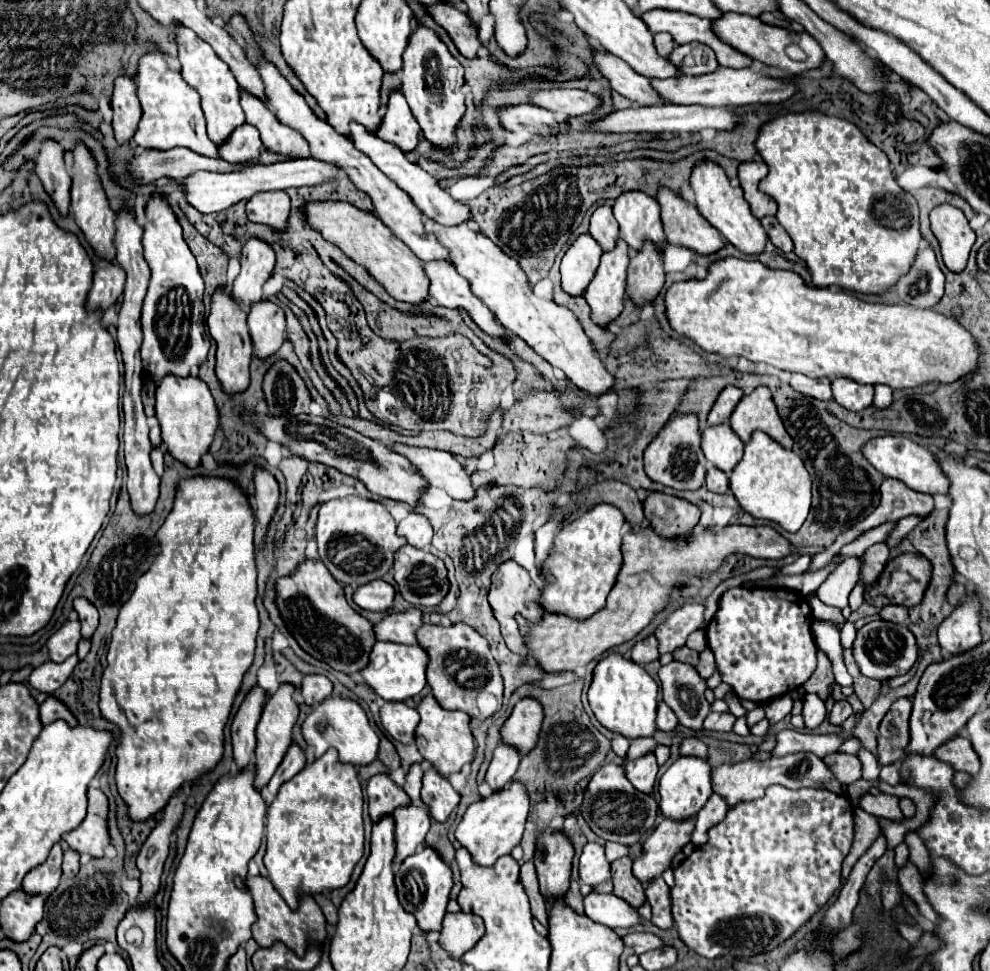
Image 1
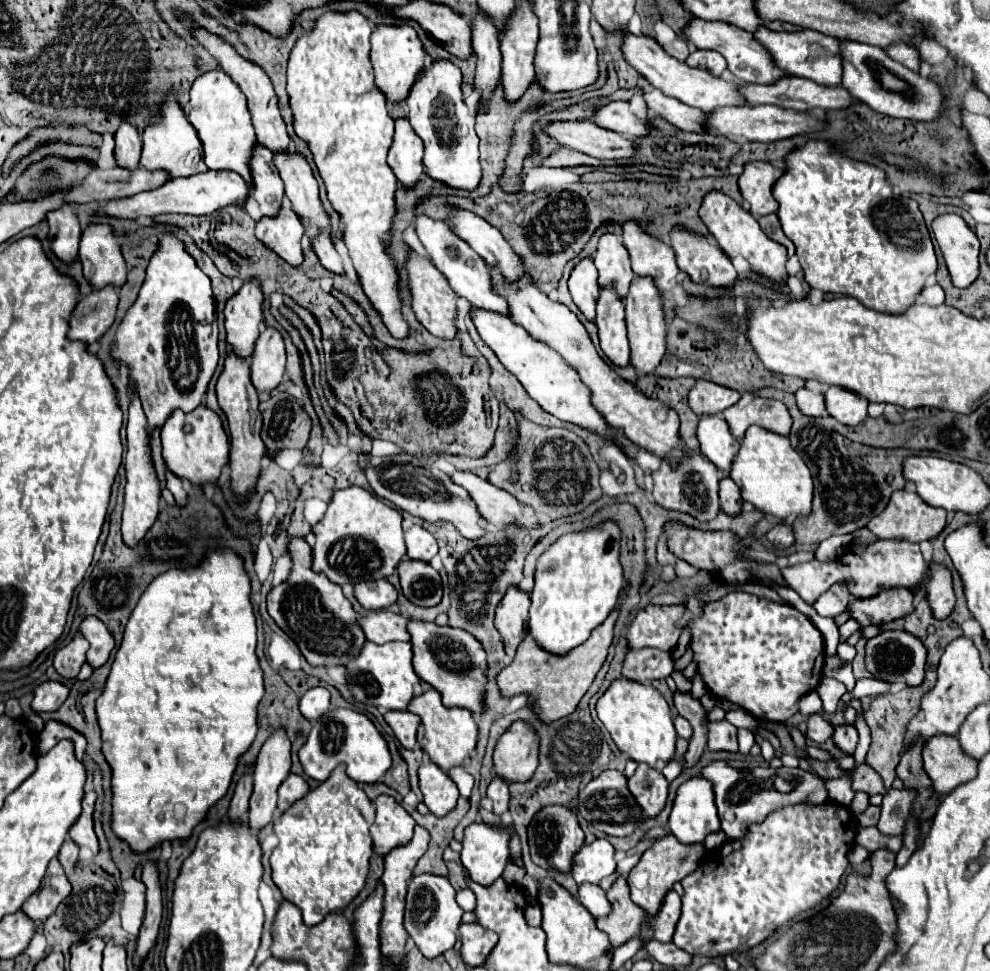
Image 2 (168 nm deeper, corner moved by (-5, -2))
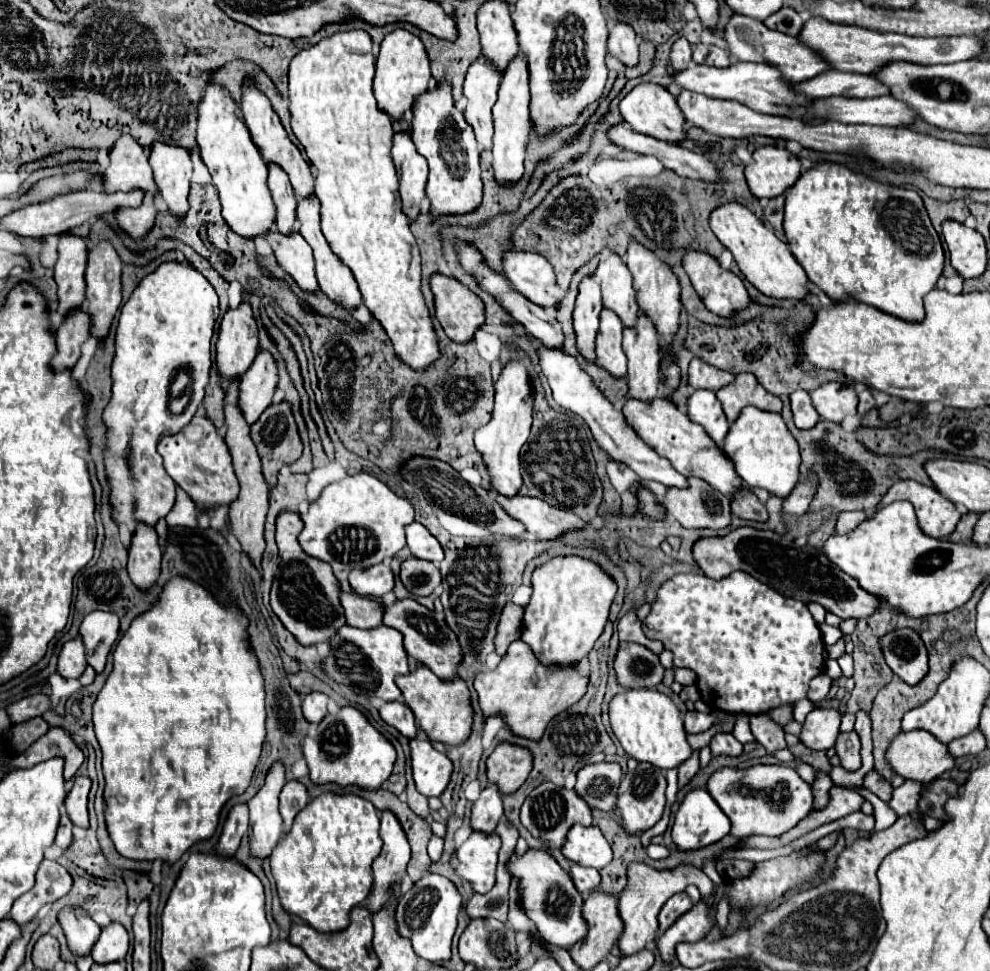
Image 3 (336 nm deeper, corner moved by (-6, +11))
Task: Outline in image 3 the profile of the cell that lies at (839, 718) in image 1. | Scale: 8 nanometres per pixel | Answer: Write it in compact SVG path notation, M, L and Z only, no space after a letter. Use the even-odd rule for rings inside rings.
M856 731L840 733L838 743L836 743L836 751L840 757L840 765L846 771L856 771L862 765L860 763L860 739L858 739Z

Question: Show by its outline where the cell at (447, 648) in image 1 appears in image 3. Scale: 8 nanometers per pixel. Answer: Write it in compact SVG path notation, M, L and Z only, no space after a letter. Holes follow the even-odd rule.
M400 599L392 605L384 605L382 623L394 627L404 637L404 649L408 655L418 659L422 665L430 667L440 679L456 677L458 663L462 661L462 651L458 647L456 635L446 627L446 621L438 621L434 611L416 603L414 599Z

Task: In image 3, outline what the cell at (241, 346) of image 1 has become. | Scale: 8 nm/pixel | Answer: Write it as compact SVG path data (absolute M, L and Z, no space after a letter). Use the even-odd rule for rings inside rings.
M234 383L234 387L230 387L230 391L226 391L226 423L228 423L228 433L224 437L228 449L230 449L230 457L232 457L232 467L236 473L236 479L240 483L240 495L238 499L230 505L230 513L228 513L228 521L230 521L230 531L232 535L238 539L238 543L242 545L242 551L250 557L250 561L254 563L254 567L262 573L262 555L266 549L266 541L264 541L264 519L266 519L266 511L268 511L268 487L266 481L262 479L262 471L258 465L258 453L254 451L254 443L250 439L250 427L244 423L242 413L238 413L238 383Z

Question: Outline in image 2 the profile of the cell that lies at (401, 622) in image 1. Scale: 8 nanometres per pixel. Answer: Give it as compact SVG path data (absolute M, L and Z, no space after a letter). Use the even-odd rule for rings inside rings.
M381 610L381 612L371 612L359 618L359 624L363 626L369 642L375 642L375 644L385 644L393 640L409 642L409 632L407 632L409 618L407 616Z

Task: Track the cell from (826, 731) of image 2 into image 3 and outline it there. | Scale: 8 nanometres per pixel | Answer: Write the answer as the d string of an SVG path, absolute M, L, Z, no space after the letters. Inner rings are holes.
M814 709L802 725L800 741L812 751L828 751L836 745L836 737L840 733L840 717L842 715L836 709Z

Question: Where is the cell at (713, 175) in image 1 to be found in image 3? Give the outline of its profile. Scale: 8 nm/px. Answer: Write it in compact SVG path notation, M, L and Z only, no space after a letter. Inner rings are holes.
M728 203L718 207L710 215L710 227L720 239L720 243L734 255L742 275L766 297L776 299L796 299L804 301L810 293L808 277L798 261L790 255L790 249L784 241L780 241L772 229L768 229L756 215L752 215L740 203Z

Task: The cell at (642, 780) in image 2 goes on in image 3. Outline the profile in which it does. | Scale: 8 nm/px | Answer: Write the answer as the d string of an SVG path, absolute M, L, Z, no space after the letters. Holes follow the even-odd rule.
M638 763L638 767L622 777L622 783L618 787L618 815L620 815L620 827L626 835L638 835L654 827L666 805L666 777L658 767L648 767L648 763Z

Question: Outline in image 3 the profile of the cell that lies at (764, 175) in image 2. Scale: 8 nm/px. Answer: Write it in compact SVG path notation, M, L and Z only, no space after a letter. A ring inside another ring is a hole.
M764 145L754 151L754 161L746 167L746 181L750 191L762 197L778 197L790 189L802 173L798 155L778 145Z

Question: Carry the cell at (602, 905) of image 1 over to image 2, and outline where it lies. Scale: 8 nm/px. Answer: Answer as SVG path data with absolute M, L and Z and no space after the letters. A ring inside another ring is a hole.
M583 884L579 886L579 902L595 916L595 918L601 918L601 916L609 916L613 906L611 902L607 900L605 892L599 888L599 886L593 886L593 884Z

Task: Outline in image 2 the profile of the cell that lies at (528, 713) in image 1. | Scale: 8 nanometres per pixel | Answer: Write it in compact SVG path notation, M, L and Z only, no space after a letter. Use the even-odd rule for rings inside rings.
M515 720L495 746L495 774L509 782L529 780L539 764L539 736L523 720Z

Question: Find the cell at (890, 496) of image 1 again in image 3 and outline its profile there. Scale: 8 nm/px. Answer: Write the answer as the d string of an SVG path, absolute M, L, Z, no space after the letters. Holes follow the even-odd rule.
M906 479L894 483L882 499L882 507L898 499L914 505L918 527L934 539L946 539L950 533L954 533L960 521L960 511L950 499L942 497L934 487L926 487L918 481Z

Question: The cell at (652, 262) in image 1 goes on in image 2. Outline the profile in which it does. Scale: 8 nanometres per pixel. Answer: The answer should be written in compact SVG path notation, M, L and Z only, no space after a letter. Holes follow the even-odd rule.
M635 276L629 294L625 298L625 320L627 320L627 338L631 346L631 364L637 374L651 374L665 354L665 316L663 316L663 294L657 288L655 280L649 276Z

